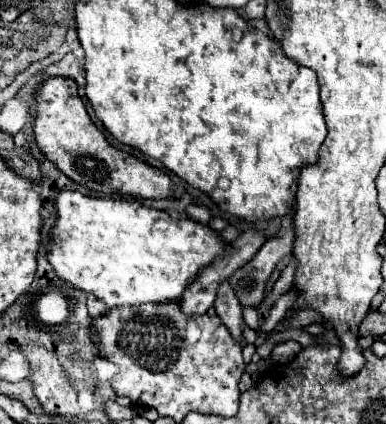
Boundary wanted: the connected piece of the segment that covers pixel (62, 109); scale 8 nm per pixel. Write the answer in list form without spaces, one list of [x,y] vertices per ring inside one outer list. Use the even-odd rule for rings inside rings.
[[[53,77],[43,83],[41,89],[37,89],[37,119],[33,123],[35,139],[39,149],[75,183],[97,191],[97,193],[121,193],[121,195],[131,195],[137,199],[173,199],[173,183],[169,175],[141,159],[137,159],[131,153],[125,153],[117,147],[113,147],[105,135],[99,131],[99,127],[91,121],[79,93],[77,93],[77,83],[69,77]]]

